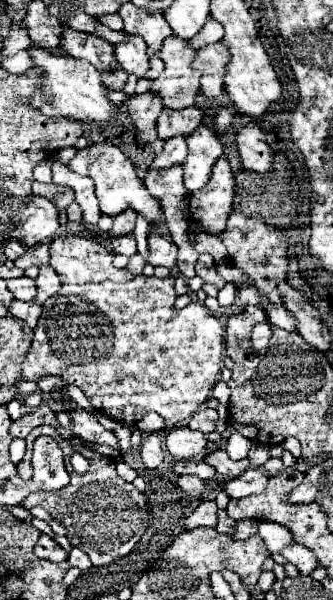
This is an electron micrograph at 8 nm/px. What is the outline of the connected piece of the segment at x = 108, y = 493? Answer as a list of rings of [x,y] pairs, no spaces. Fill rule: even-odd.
[[[38,426],[30,432],[30,436],[26,436],[26,453],[24,460],[18,464],[18,474],[22,478],[30,478],[34,438],[42,436],[42,434],[52,436],[60,444],[60,448],[64,452],[68,474],[70,474],[70,484],[56,492],[34,492],[22,502],[22,506],[26,510],[30,510],[34,506],[42,506],[56,520],[64,522],[68,528],[70,544],[82,548],[90,556],[90,562],[94,566],[112,564],[112,562],[128,556],[134,550],[134,512],[142,512],[142,494],[136,488],[132,490],[132,484],[128,484],[116,476],[112,458],[92,452],[90,448],[78,450],[90,462],[88,472],[86,474],[74,472],[70,466],[70,456],[72,456],[70,444],[56,432],[56,428],[50,428],[50,426]]]

